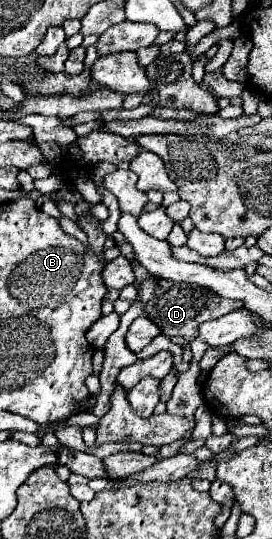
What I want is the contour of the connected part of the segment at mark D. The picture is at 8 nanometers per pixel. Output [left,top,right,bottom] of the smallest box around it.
[145,281,243,343]

